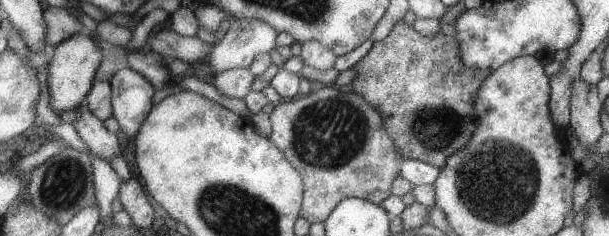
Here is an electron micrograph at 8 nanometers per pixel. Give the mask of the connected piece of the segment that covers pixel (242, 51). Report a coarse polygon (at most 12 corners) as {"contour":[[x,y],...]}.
{"contour":[[233,20],[207,58],[213,74],[248,68],[277,46],[267,22]]}

